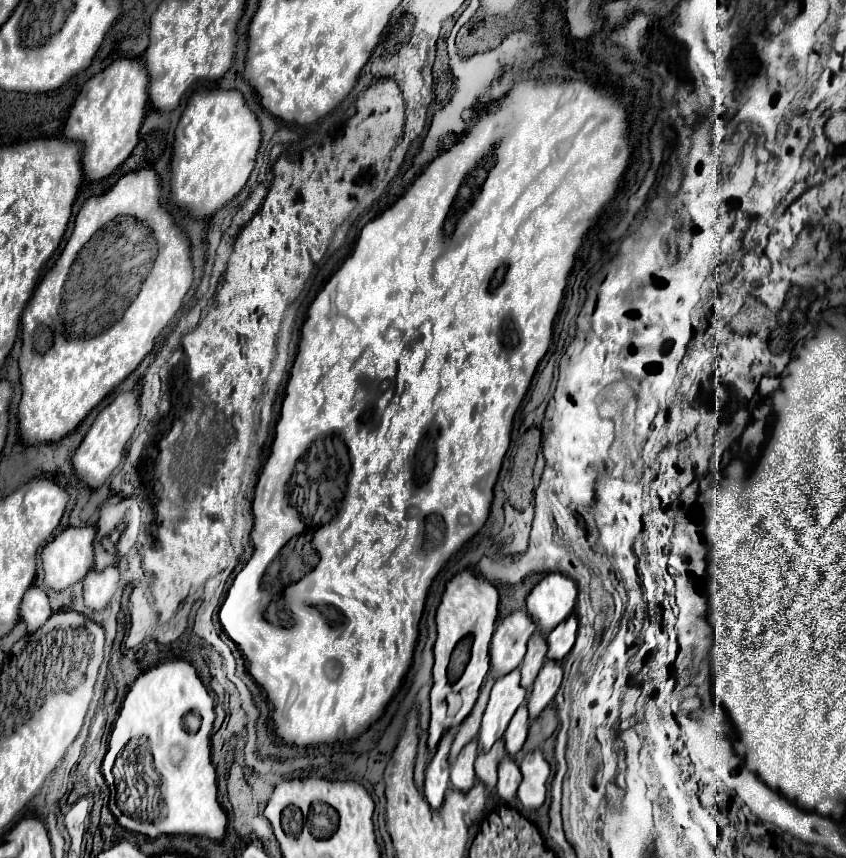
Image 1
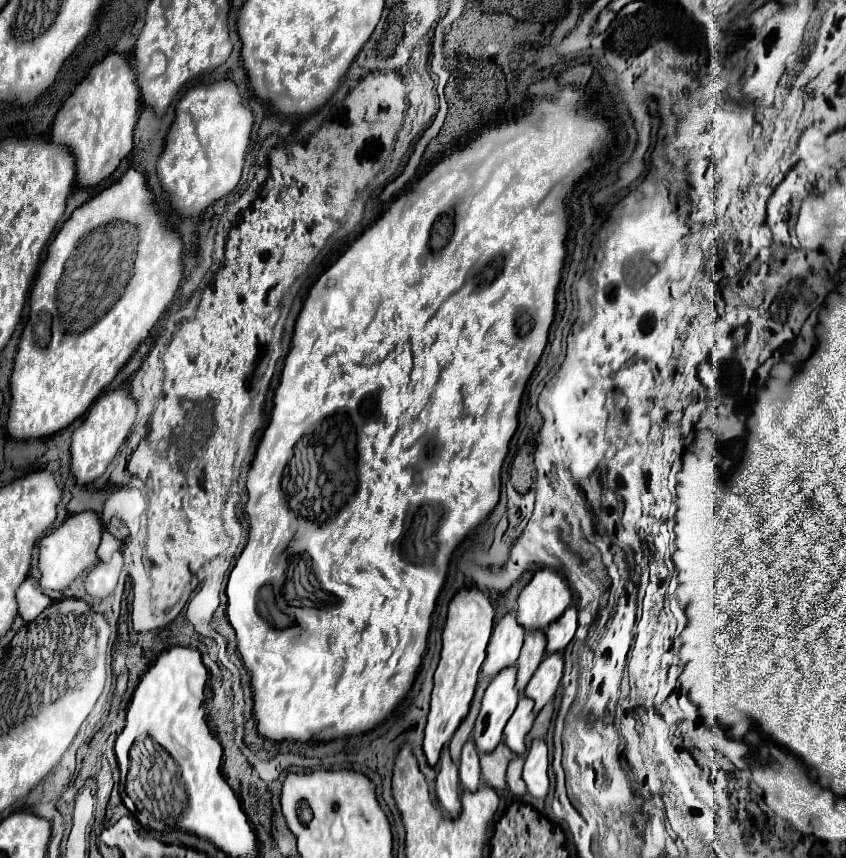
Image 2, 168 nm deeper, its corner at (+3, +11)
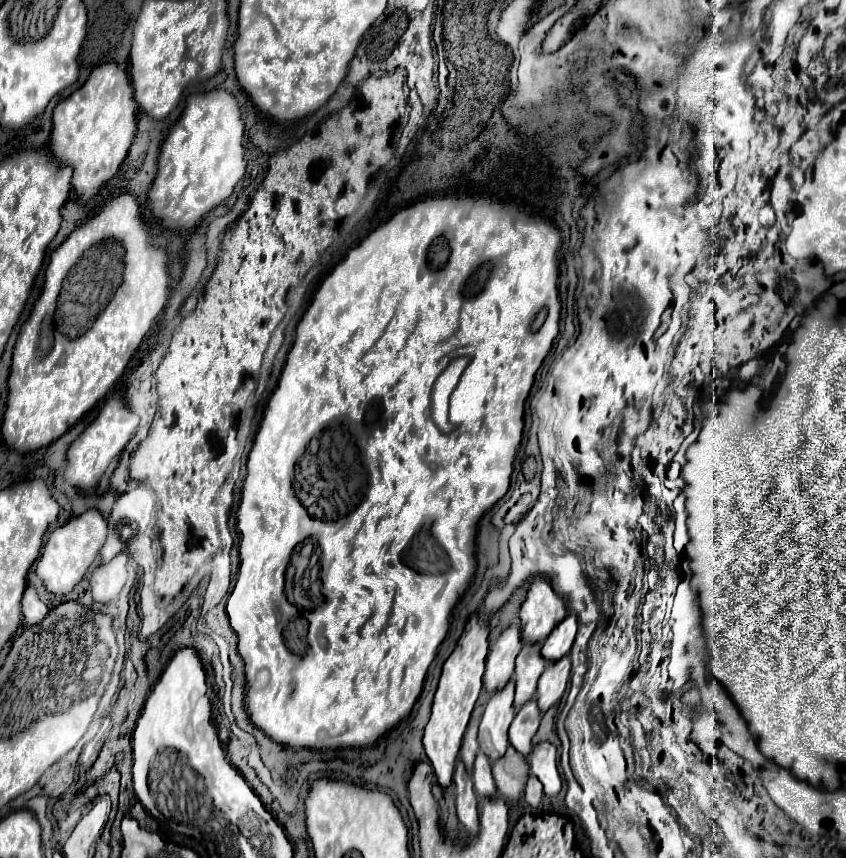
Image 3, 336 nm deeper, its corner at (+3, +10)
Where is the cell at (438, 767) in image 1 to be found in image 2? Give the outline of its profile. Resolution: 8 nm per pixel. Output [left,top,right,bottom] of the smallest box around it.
[436,747,462,817]

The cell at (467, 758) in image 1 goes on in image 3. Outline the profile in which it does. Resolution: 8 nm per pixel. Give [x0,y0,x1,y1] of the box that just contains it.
[472,752,496,798]

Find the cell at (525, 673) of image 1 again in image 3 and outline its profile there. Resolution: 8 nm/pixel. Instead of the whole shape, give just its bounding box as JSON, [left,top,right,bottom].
[514,642,546,710]

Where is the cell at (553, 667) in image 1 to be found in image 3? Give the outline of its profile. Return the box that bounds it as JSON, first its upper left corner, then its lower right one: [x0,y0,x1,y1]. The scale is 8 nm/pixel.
[536,656,570,712]

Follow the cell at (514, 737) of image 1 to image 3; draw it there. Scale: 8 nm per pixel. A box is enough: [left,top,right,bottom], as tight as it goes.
[508,696,540,756]

